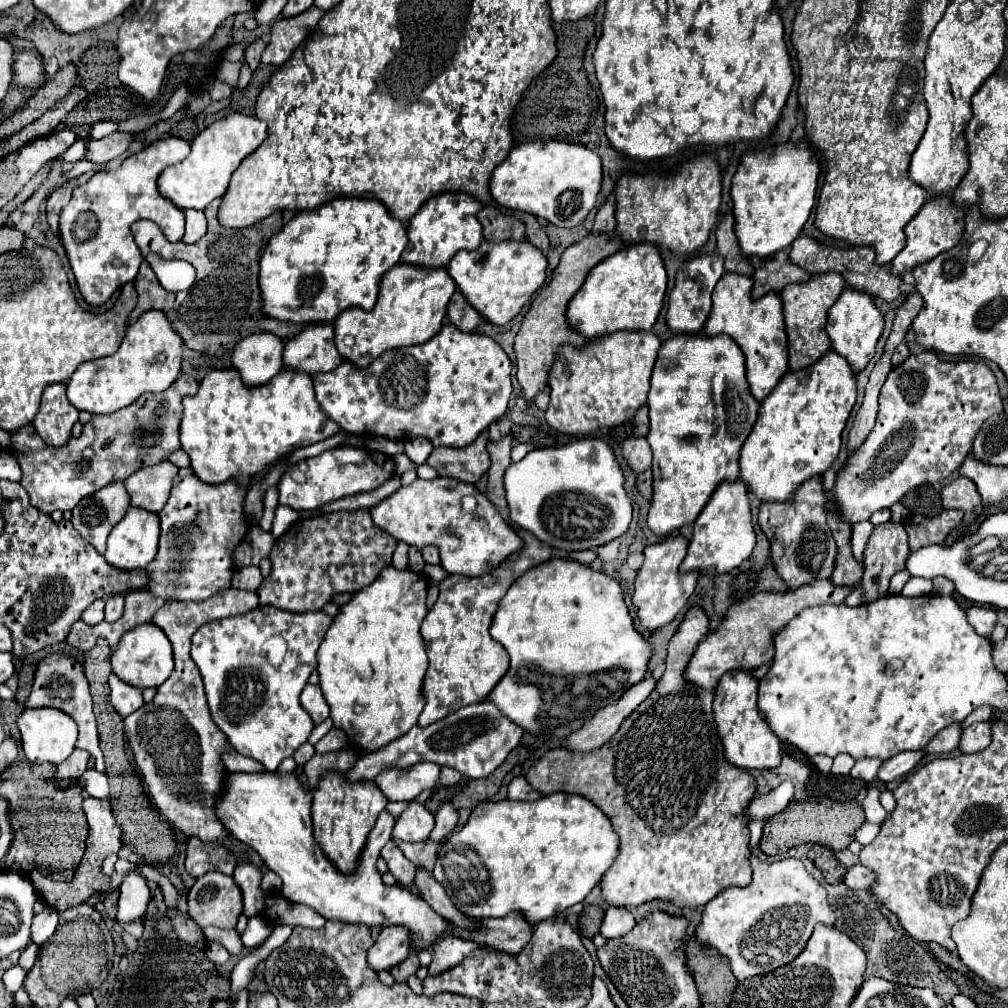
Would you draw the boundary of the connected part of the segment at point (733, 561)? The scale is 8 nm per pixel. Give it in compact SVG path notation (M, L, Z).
M736 480L736 484L720 484L720 488L716 488L716 492L712 494L712 500L704 506L694 522L688 554L680 564L680 572L726 574L732 568L740 566L752 554L754 544L756 534L750 522L748 488L744 488L742 480Z

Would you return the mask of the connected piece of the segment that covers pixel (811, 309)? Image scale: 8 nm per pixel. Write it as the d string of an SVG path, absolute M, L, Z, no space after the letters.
M826 272L820 276L812 276L808 284L792 284L792 288L784 288L780 292L782 306L784 306L784 320L786 320L786 334L788 334L788 350L790 350L790 364L788 370L796 372L802 368L808 368L816 362L816 358L810 354L814 348L818 348L818 360L828 354L830 340L826 334L826 314L832 308L832 304L838 300L842 290L846 288L846 282L836 272Z

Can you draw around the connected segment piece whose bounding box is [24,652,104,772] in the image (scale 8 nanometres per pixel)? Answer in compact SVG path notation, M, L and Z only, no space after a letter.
M50 652L46 658L40 660L36 674L34 674L34 684L32 692L24 702L24 708L40 708L40 706L52 706L58 708L66 714L70 714L76 724L78 724L78 742L76 748L88 750L92 758L96 760L96 770L104 772L104 758L100 750L100 740L98 740L98 730L96 730L96 718L92 712L92 694L90 694L90 684L84 676L84 668L80 662L76 662L72 656L62 654L62 652Z

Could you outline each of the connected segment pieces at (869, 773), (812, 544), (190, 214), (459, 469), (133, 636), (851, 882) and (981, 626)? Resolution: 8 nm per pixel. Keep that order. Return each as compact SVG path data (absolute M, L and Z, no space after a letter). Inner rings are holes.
M864 758L864 760L858 760L850 772L850 776L854 778L862 778L866 782L872 782L878 778L878 770L880 766L884 764L884 760L880 758Z
M822 478L804 484L788 504L762 504L758 524L770 540L770 562L790 590L832 576L838 552L826 524L826 492L822 490Z
M186 210L186 234L182 238L184 244L194 244L206 234L206 216L198 210Z
M482 432L472 444L464 448L438 446L428 456L426 464L436 468L438 476L474 484L490 468L486 444L488 444L488 432Z
M152 622L140 624L140 626L128 630L120 638L116 650L112 652L112 672L120 680L124 680L124 682L128 682L128 684L132 684L136 688L142 688L142 690L150 688L150 686L158 688L170 676L172 668L174 668L174 660L172 660L170 640L162 632L162 628L158 628Z
M856 864L856 866L846 870L846 874L842 878L842 884L846 884L852 890L860 890L860 888L870 888L872 880L874 880L874 872L870 872L862 864Z
M970 606L966 610L970 626L980 634L980 636L990 636L994 624L996 624L996 610L986 608L986 606Z

